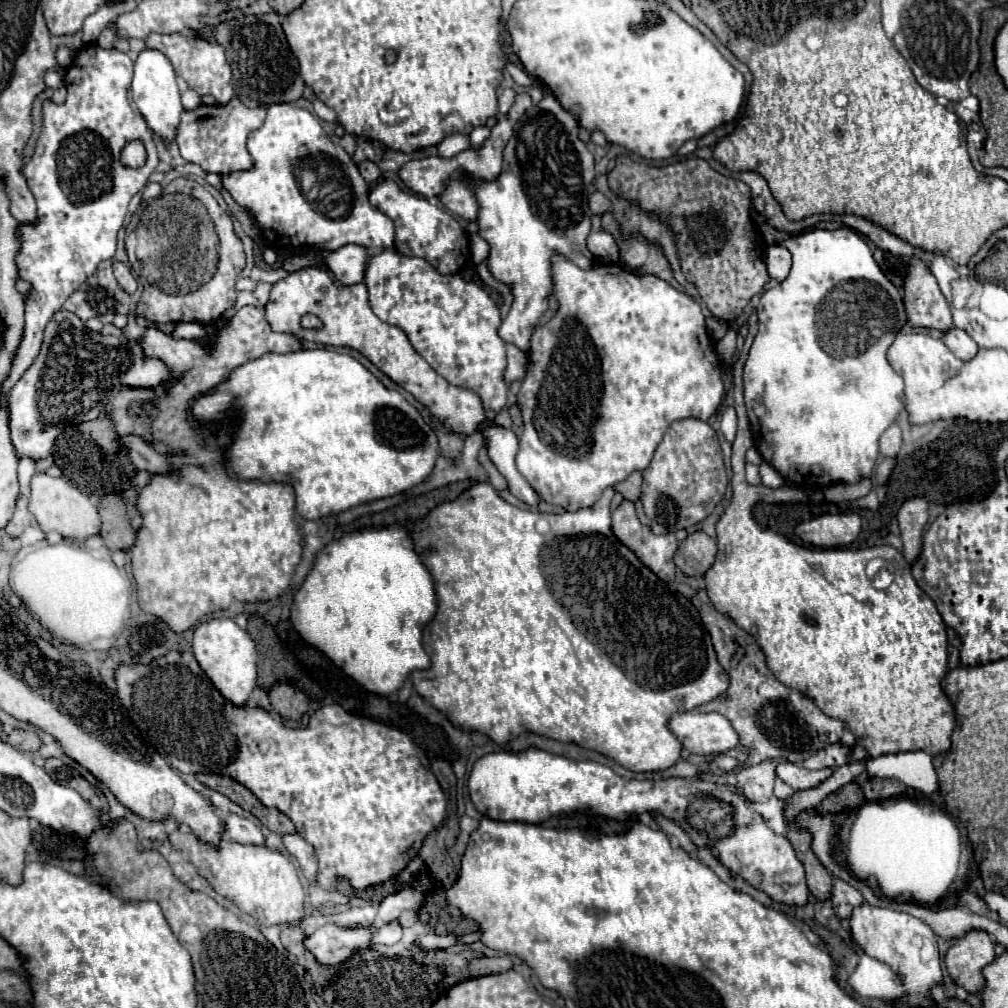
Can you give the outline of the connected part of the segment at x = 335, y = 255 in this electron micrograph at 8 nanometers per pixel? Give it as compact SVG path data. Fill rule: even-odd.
M343 246L335 252L323 250L321 256L327 260L329 270L341 284L359 284L363 282L367 262L371 258L369 248L365 246Z

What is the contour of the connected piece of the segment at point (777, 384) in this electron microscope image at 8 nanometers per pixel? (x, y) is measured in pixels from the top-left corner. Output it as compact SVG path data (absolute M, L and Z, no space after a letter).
M851 228L807 230L801 234L789 236L781 244L793 254L793 268L791 268L791 274L787 276L787 280L783 280L777 288L771 288L761 296L761 302L757 308L759 332L749 350L749 358L745 362L745 376L743 376L745 406L747 406L747 416L751 422L755 448L761 452L761 456L767 464L771 464L787 482L791 482L793 486L797 486L801 490L823 490L825 486L837 484L837 482L855 484L855 482L871 476L875 462L879 458L879 448L877 448L879 436L897 420L899 412L903 410L903 378L887 364L885 354L887 354L887 348L893 344L897 332L907 322L905 306L903 306L899 290L879 270L867 242L855 230L851 230Z

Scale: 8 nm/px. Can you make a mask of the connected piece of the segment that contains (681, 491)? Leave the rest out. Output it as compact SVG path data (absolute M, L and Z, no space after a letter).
M687 418L669 426L663 442L655 450L651 464L643 470L641 502L651 518L655 534L675 532L705 520L725 498L727 472L717 432L703 420Z

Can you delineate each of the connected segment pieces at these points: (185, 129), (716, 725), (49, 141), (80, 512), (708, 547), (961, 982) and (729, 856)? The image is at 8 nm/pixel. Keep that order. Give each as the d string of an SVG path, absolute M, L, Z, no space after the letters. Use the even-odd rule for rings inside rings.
M233 98L225 106L199 106L193 112L183 112L185 120L181 120L176 135L176 143L181 156L187 162L199 164L205 172L215 172L215 174L227 174L227 172L251 168L251 154L247 152L247 134L263 124L265 112L267 112L267 108L263 108L263 106L257 106L257 108L243 106L239 98Z
M681 712L669 718L669 730L691 754L721 754L737 746L739 736L729 720L717 712Z
M97 46L83 48L81 52L77 52L73 64L65 74L67 100L59 106L49 100L43 104L43 132L33 158L23 166L27 186L37 202L37 220L33 224L19 224L17 234L21 248L15 258L19 278L31 282L33 290L25 302L23 338L19 342L19 348L15 350L11 370L3 380L3 394L13 388L13 384L23 376L23 372L33 364L35 356L39 354L39 344L43 342L43 328L47 326L47 320L63 306L67 296L71 296L71 292L75 292L75 288L79 288L79 284L83 284L83 280L87 280L87 276L95 272L99 262L109 260L115 254L117 232L123 226L129 200L147 184L151 172L159 164L151 130L147 130L147 124L141 116L135 118L133 106L129 102L131 72L133 60L127 54L119 50L101 50ZM129 140L141 140L147 148L147 164L137 170L127 168L119 162L121 148Z
M37 472L31 478L29 510L45 534L57 532L63 538L77 538L77 540L85 540L87 536L99 534L97 508L89 502L87 496L83 496L73 484L65 482L63 478L53 478L53 476L47 476L45 472Z
M705 532L689 534L675 552L675 564L687 576L703 576L717 554L717 542Z
M969 930L965 936L961 936L945 954L945 968L949 972L949 976L953 978L953 982L961 988L965 988L969 994L979 994L985 988L985 980L983 980L983 966L987 966L989 962L995 960L995 952L993 952L993 940L987 936L987 932L981 930Z
M735 792L731 794L739 798L739 802L733 802L735 826L731 834L723 836L721 840L713 840L717 858L725 868L731 870L731 874L745 878L751 886L755 886L757 890L763 890L775 902L781 902L787 906L805 906L809 898L805 870L803 870L803 864L797 860L791 848L791 842L785 836L777 836L775 832L771 832L767 822L757 812L751 812L739 794Z

